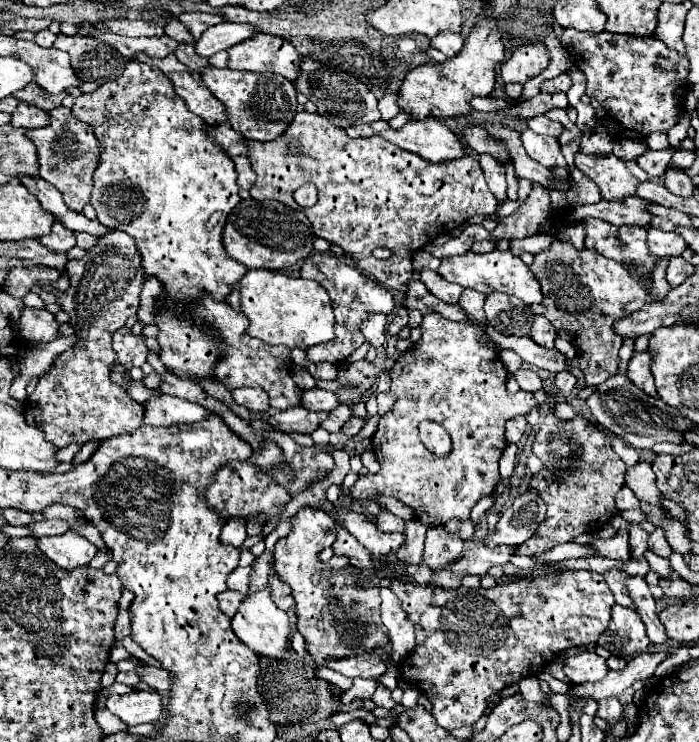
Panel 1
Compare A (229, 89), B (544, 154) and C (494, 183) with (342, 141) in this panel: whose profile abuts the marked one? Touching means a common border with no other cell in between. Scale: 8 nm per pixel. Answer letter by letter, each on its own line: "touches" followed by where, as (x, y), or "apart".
A: touches (275, 137)
B: apart
C: touches (487, 183)

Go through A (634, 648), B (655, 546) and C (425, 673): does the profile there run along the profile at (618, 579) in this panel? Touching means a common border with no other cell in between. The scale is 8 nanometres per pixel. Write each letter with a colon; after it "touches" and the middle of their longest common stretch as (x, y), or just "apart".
A: touches (625, 606)
B: apart
C: touches (609, 588)

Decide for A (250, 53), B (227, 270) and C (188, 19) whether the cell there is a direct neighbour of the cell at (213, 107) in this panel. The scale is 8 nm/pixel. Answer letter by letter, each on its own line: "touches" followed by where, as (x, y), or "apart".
A: apart
B: touches (174, 89)
C: apart

